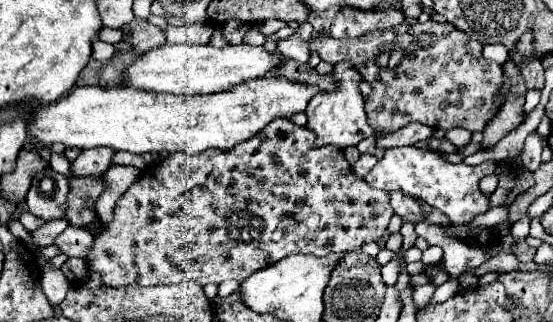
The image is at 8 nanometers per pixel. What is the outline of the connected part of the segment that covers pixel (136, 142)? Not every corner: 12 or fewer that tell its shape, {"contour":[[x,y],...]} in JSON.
{"contour":[[284,77],[216,95],[76,87],[36,141],[130,153],[232,149],[306,111]]}

